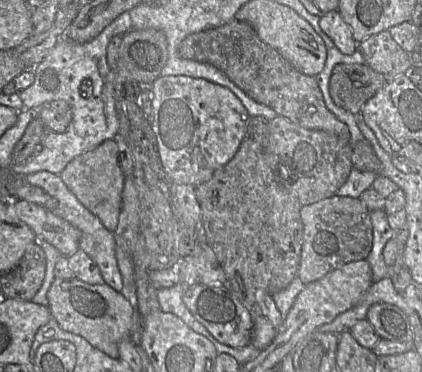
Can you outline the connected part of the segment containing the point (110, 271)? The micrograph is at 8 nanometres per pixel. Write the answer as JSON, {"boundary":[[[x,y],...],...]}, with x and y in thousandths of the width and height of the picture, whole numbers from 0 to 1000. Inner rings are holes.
{"boundary":[[[92,460],[64,470],[59,481],[73,497],[100,505],[137,540],[137,556],[123,573],[192,621],[194,634],[187,667],[209,683],[227,707],[246,761],[287,788],[291,780],[291,753],[273,691],[275,651],[268,624],[254,618],[239,594],[190,546],[182,530],[147,487],[142,470],[111,460]]]}

